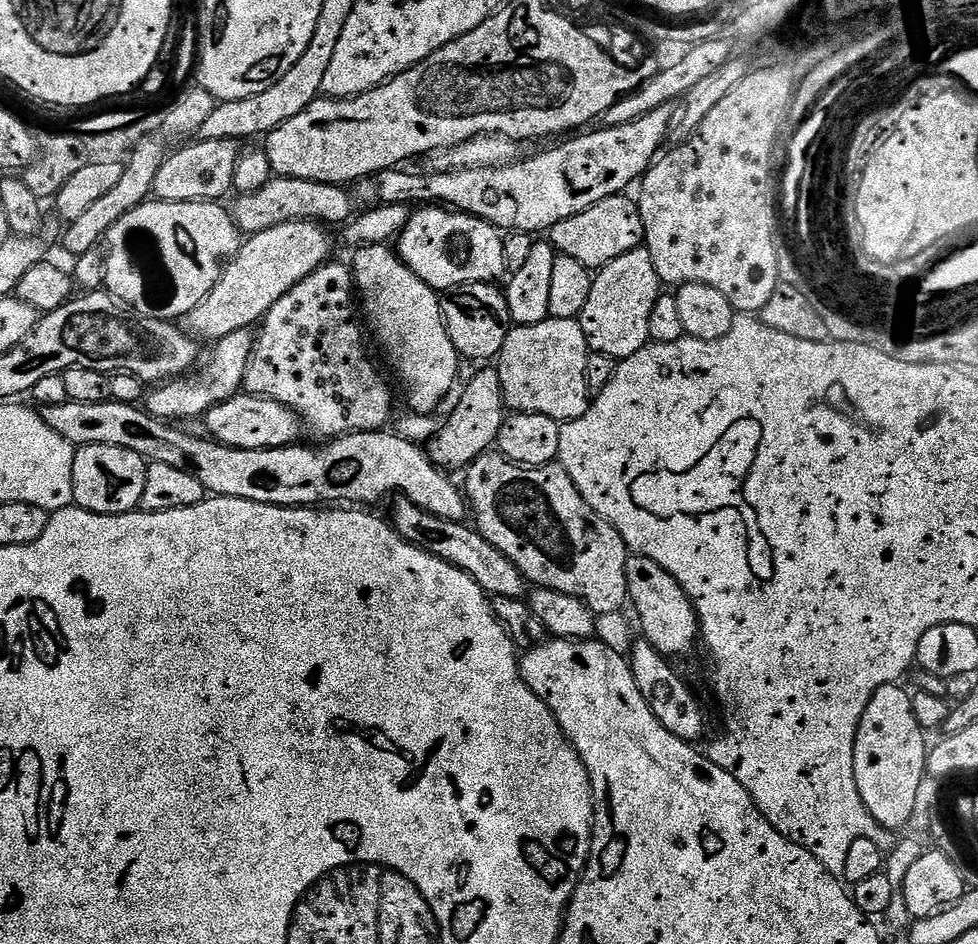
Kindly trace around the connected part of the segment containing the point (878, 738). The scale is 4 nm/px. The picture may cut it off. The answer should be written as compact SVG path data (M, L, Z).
M899 683L882 686L866 706L854 742L854 778L866 810L889 830L903 830L914 814L918 786L928 771L926 729L914 718L912 696Z

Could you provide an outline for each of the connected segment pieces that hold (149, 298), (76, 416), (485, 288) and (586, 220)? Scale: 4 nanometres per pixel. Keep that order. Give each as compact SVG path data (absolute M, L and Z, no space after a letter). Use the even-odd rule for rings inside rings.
M152 198L130 210L130 214L118 218L106 237L108 250L106 248L103 253L106 260L104 288L121 304L141 316L173 322L187 317L207 298L210 290L214 290L225 263L235 256L242 243L242 233L231 211L224 206L223 203L206 200L166 202Z
M113 398L106 402L78 402L69 399L61 404L45 407L42 415L46 424L58 434L62 434L62 438L66 438L73 446L105 444L134 450L134 454L143 456L145 461L175 466L177 470L194 473L198 482L202 482L205 493L212 496L229 496L250 502L277 504L283 508L299 508L320 506L325 502L351 502L356 506L372 506L368 504L382 499L383 496L391 497L393 494L399 494L403 499L422 506L422 510L430 510L430 514L438 514L438 518L463 521L470 512L461 485L457 481L455 484L448 477L451 475L445 469L439 468L421 445L397 436L392 430L349 432L346 436L338 436L321 443L324 444L321 448L311 448L310 445L304 444L305 442L297 442L287 448L238 450L225 444L218 444L203 435L200 437L192 432L183 432L182 429L176 428L180 426L151 416L143 407L136 404L121 404Z
M492 282L459 284L457 288L447 289L443 293L440 309L444 312L444 325L450 334L450 342L454 342L456 351L465 361L495 361L513 327L506 298L503 291L496 287Z
M631 195L607 196L602 202L594 202L586 210L555 224L550 230L550 243L561 256L569 256L582 262L589 270L606 267L614 258L622 258L630 250L641 247L644 227L640 205Z

